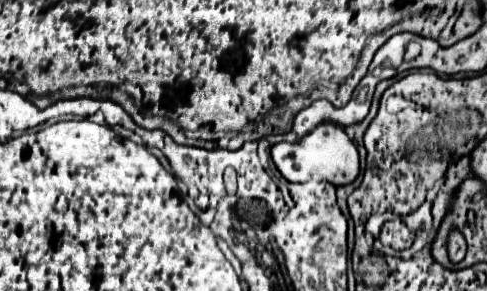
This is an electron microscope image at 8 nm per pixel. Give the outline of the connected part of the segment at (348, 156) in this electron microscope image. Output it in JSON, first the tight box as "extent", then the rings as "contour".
{"extent":[271,123,359,187],"contour":[[[321,123],[311,133],[307,133],[303,139],[297,141],[291,157],[285,157],[285,163],[291,163],[291,165],[281,165],[281,149],[271,149],[271,157],[287,181],[317,179],[317,183],[331,183],[335,187],[341,187],[341,185],[353,183],[359,175],[357,147],[347,137],[345,129],[333,123]]]}

